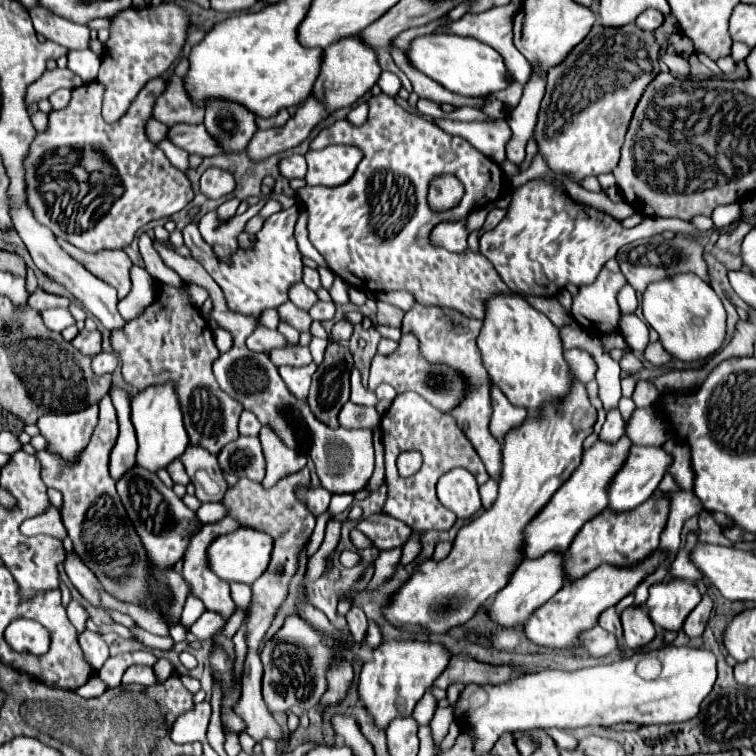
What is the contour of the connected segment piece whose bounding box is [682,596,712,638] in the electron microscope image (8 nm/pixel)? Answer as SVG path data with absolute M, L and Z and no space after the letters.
M708 596L702 598L702 602L688 614L688 618L684 620L684 626L682 630L690 636L690 638L698 638L702 636L706 624L708 624L708 618L710 618L710 610L712 610L712 600Z

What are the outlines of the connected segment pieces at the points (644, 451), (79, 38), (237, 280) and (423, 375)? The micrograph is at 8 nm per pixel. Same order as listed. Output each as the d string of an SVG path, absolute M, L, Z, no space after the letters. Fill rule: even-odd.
M632 446L622 468L616 472L616 476L612 478L612 482L608 484L608 508L612 512L624 512L628 508L636 508L640 506L644 500L648 500L652 496L652 492L658 488L662 476L666 474L668 464L672 462L672 458L662 450L662 448L642 448L642 446Z
M42 6L30 8L30 18L34 22L34 28L38 34L42 34L46 40L52 40L68 50L86 50L90 44L90 30L82 24L74 24L70 20L64 20L56 16L54 12L48 12Z
M290 206L266 218L264 228L256 234L256 248L252 252L238 250L232 256L232 264L224 264L216 258L212 248L202 240L198 232L198 224L190 222L184 228L184 244L192 250L192 258L198 260L206 272L214 278L214 282L222 288L226 304L232 312L240 312L244 316L252 316L260 322L260 316L268 308L278 308L288 300L288 290L302 282L302 254L298 250L294 238L294 224L298 218L298 206Z
M404 334L398 342L398 348L392 354L388 354L388 356L376 354L374 356L372 366L370 366L370 376L368 376L368 388L374 392L382 382L390 384L398 392L414 390L424 400L428 400L434 408L438 408L442 412L450 412L460 402L460 398L464 396L462 378L446 366L428 364L426 360L422 360L422 356L418 352L418 340L412 334ZM446 386L450 386L450 388L446 388Z

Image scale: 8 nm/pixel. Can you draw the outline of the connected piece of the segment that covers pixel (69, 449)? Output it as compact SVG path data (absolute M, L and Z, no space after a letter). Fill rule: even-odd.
M88 406L74 414L48 414L42 416L36 426L48 440L46 450L58 454L66 462L74 462L90 442L90 436L98 422L98 406Z

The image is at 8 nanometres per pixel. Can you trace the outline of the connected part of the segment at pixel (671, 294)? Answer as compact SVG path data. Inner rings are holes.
M682 274L682 276L668 276L662 282L652 282L642 294L642 310L646 322L660 334L662 346L678 360L690 362L690 360L700 360L710 354L714 354L724 340L726 334L726 310L718 298L718 294L708 286L708 282L700 280L696 274Z

